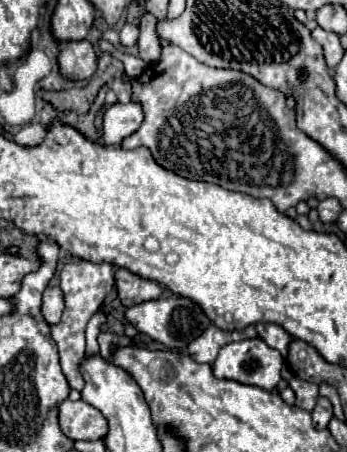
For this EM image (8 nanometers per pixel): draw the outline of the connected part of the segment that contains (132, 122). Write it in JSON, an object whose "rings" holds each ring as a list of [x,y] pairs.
{"rings":[[[115,103],[105,111],[103,117],[103,141],[105,145],[113,145],[119,147],[121,141],[129,135],[133,135],[133,131],[137,131],[137,127],[141,127],[145,119],[143,107],[141,103]]]}

